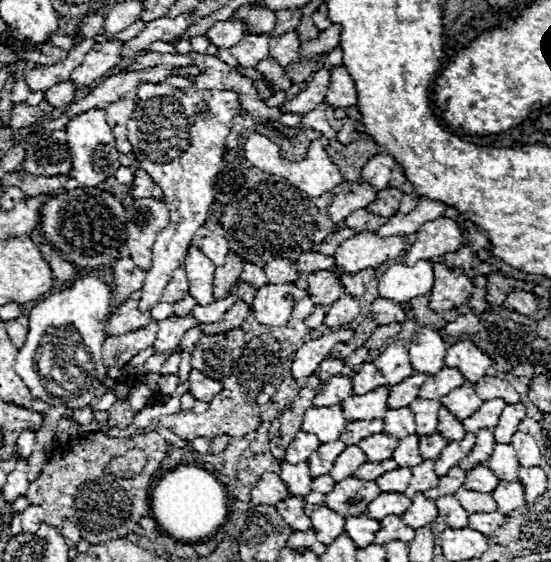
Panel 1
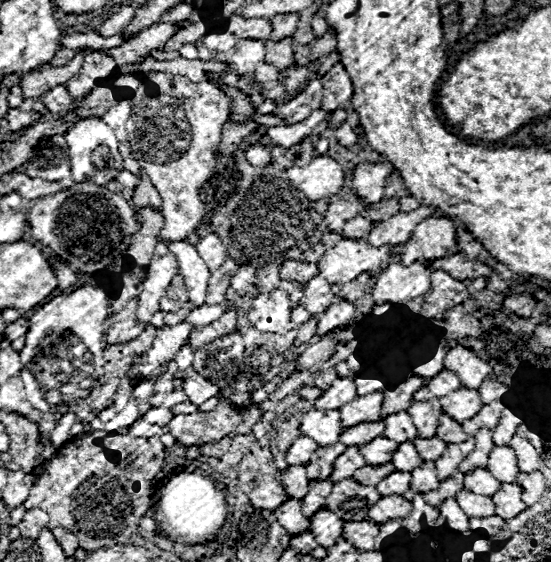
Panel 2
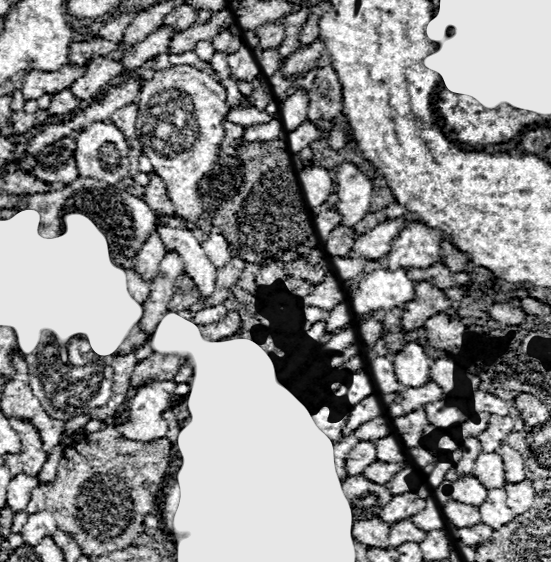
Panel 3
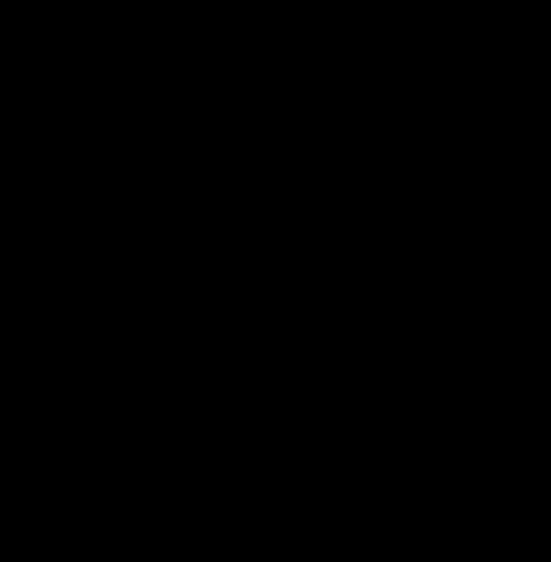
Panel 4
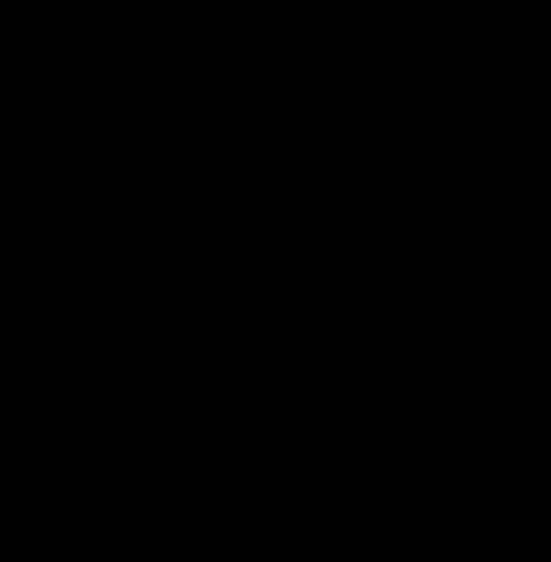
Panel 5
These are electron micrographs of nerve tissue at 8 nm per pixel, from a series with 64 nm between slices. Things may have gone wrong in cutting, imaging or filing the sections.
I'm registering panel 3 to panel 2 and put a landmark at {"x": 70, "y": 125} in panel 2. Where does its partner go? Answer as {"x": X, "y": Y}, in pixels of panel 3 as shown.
{"x": 78, "y": 121}

